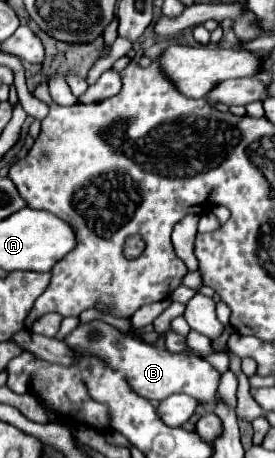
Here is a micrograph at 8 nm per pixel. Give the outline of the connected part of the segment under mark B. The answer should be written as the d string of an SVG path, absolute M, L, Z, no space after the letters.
M103 321L79 325L65 341L71 347L77 347L83 353L87 353L87 357L101 357L113 369L121 371L127 377L133 391L143 395L149 401L163 401L165 397L169 397L173 393L185 393L189 397L197 399L199 403L217 401L217 387L219 387L221 373L215 371L201 357L191 357L191 355L183 355L183 353L169 353L165 349L151 347L133 335L119 333L115 327L111 327Z

